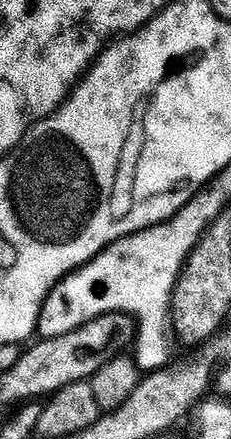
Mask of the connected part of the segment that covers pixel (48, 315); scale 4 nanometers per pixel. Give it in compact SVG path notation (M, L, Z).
M171 218L160 226L150 226L127 238L117 240L112 246L106 246L102 254L98 254L74 274L67 275L52 288L39 313L38 337L47 339L65 336L106 314L127 314L137 323L137 328L142 330L143 342L147 342L147 334L163 342L163 334L167 334L167 322L163 322L163 318L171 315L171 297L175 294L179 273L183 271L187 257L196 245L195 238L183 238L183 218L179 218L179 222L174 222Z

